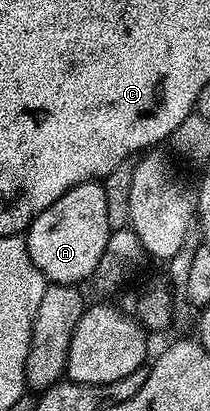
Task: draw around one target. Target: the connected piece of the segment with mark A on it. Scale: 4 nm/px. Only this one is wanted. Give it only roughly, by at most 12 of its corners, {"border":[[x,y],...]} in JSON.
{"border":[[101,181],[82,182],[24,237],[47,283],[93,279],[108,244]]}

